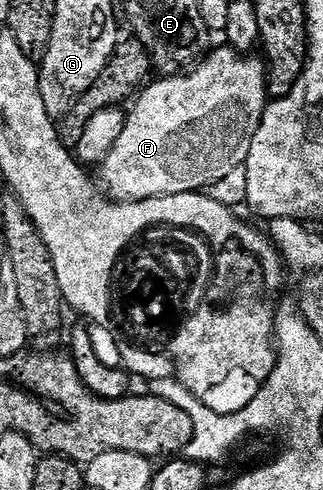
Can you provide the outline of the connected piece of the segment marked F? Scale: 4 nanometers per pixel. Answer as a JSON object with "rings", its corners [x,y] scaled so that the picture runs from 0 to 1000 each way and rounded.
{"rings":[[[687,92],[672,104],[669,98],[647,102],[625,127],[616,133],[598,135],[579,149],[560,149],[529,157],[495,157],[486,159],[486,169],[461,167],[430,188],[430,194],[437,192],[433,204],[412,214],[409,229],[402,224],[393,229],[384,245],[384,261],[378,263],[378,280],[365,280],[365,288],[353,288],[353,304],[341,304],[341,312],[325,320],[316,335],[322,373],[334,380],[337,390],[331,396],[359,410],[406,410],[412,406],[474,406],[492,398],[523,398],[526,394],[632,390],[650,378],[663,378],[663,369],[687,369],[687,361],[703,361],[718,347],[752,341],[759,329],[768,327],[774,296],[786,288],[786,271],[799,271],[799,255],[811,247],[817,227],[830,220],[836,208],[830,149],[820,122],[814,118],[786,118],[777,110],[740,108],[718,94]]]}

